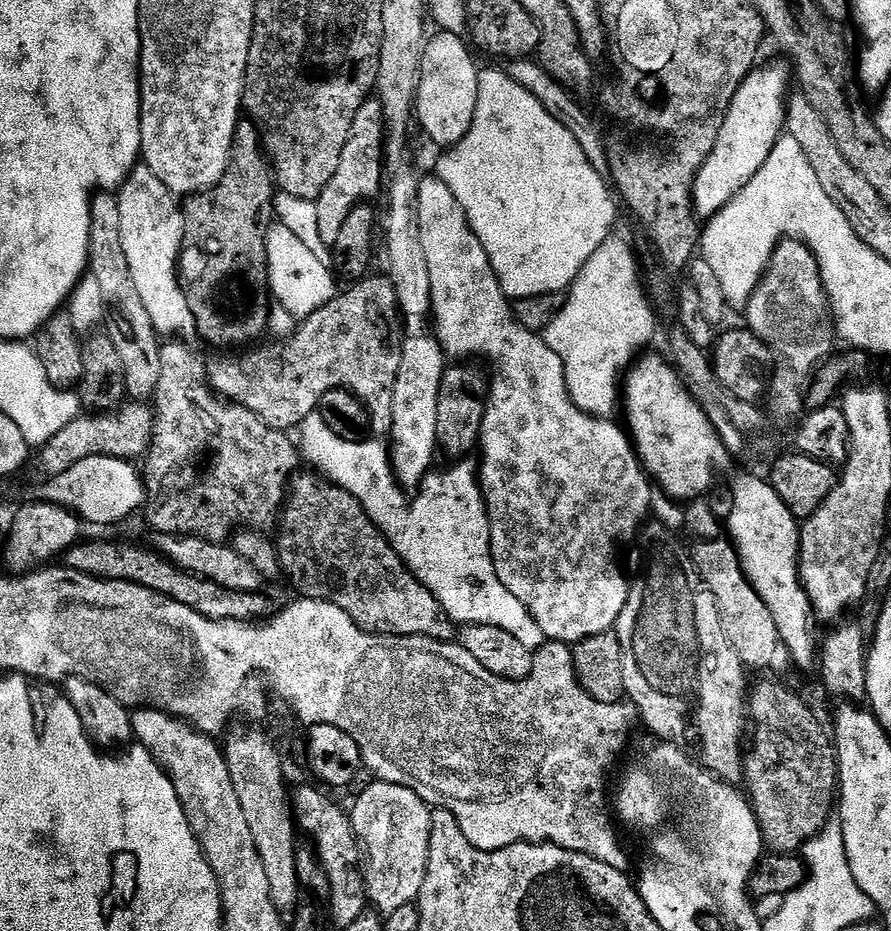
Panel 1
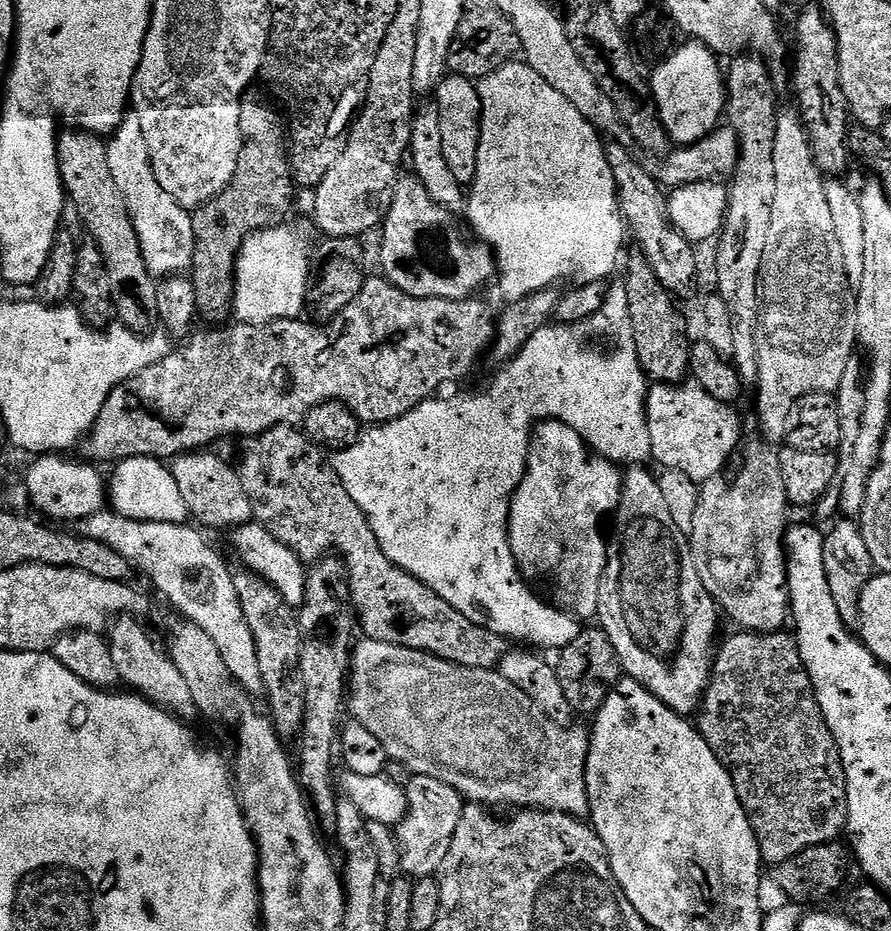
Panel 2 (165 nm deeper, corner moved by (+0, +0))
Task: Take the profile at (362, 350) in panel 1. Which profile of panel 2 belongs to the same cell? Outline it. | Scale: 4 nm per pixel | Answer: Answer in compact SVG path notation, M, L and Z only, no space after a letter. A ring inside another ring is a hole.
M375 274L376 276L369 275L367 279L364 281L364 285L362 286L362 290L358 294L358 298L354 298L354 302L350 302L350 306L346 306L346 310L342 310L333 320L329 320L327 322L311 322L312 324L307 324L304 318L299 319L287 319L287 320L278 320L272 321L269 324L258 326L258 325L250 325L243 324L239 322L232 322L227 325L228 329L224 329L224 326L212 326L207 330L209 332L200 332L191 337L185 343L185 348L180 348L177 350L169 351L168 355L164 357L164 359L159 360L158 362L154 362L150 366L146 366L146 370L142 370L135 376L133 380L129 380L127 384L120 384L116 387L108 395L106 398L106 402L102 406L102 410L98 414L98 418L94 422L94 426L92 427L91 432L88 433L87 436L84 437L83 440L80 441L78 445L78 452L81 452L82 455L85 456L83 459L88 462L96 462L92 460L112 460L111 462L119 462L121 460L125 460L126 458L130 458L131 456L149 456L150 458L154 458L155 460L159 460L161 458L175 458L179 456L181 453L190 453L195 452L197 450L203 449L205 446L212 446L208 444L212 444L215 440L220 440L223 436L236 436L240 438L252 437L252 436L261 436L264 432L270 430L272 427L282 426L283 424L300 426L303 425L305 418L310 414L310 410L314 410L314 406L318 406L319 404L324 404L328 400L337 400L338 402L342 402L345 406L347 406L350 411L354 413L356 417L360 419L361 425L364 426L375 426L377 424L385 424L386 422L390 422L394 418L402 418L402 414L406 414L410 410L414 410L421 402L424 400L431 400L433 397L437 395L436 391L439 390L443 384L456 384L459 380L464 380L468 375L472 372L472 367L475 366L476 363L480 360L480 355L485 355L486 350L491 349L492 342L496 338L496 322L497 317L492 316L492 312L487 308L486 305L480 301L480 298L469 298L466 300L443 300L442 298L414 298L410 294L406 294L402 290L398 288L398 286L391 284L388 280L384 279L383 275Z

